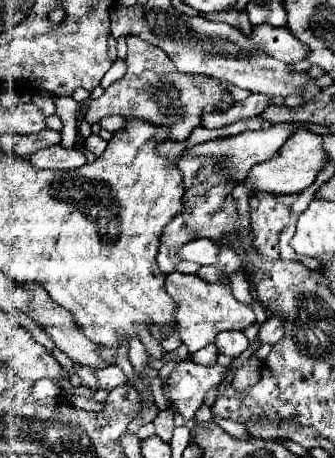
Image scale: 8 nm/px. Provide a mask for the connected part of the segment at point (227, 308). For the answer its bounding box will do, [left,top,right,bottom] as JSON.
[166,273,256,353]

